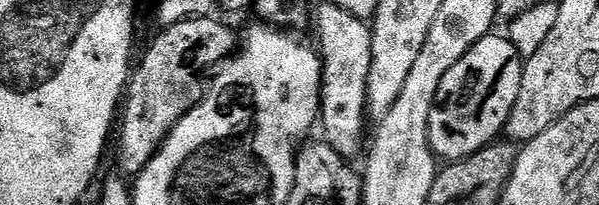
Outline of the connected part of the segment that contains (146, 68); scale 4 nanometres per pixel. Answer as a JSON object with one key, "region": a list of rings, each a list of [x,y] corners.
{"region":[[[214,16],[186,18],[183,22],[165,27],[162,35],[147,48],[142,63],[133,67],[116,126],[118,162],[127,170],[127,175],[138,175],[150,163],[174,125],[189,110],[196,108],[204,93],[202,77],[206,70],[213,71],[235,53],[236,34],[234,38],[233,32],[216,19]]]}

